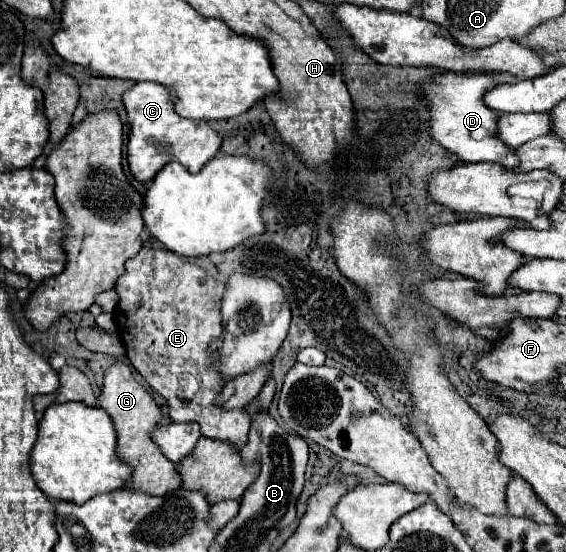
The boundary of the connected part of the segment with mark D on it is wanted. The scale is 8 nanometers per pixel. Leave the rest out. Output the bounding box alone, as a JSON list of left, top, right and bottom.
[429,72,519,170]

